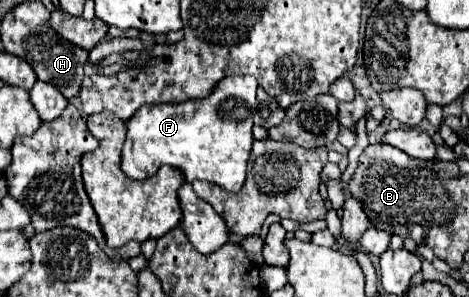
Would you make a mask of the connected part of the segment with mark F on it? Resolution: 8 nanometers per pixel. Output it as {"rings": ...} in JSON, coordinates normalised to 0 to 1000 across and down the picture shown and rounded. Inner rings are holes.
{"rings":[[[490,256],[473,263],[465,290],[456,290],[443,330],[422,343],[384,343],[362,357],[303,357],[286,397],[273,411],[273,465],[260,505],[260,572],[273,599],[307,606],[341,566],[341,552],[362,552],[392,579],[397,613],[409,606],[443,606],[452,620],[473,626],[486,646],[512,646],[525,559],[537,505],[537,377],[546,357],[546,263],[542,256]]]}

